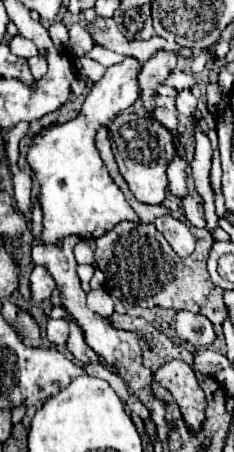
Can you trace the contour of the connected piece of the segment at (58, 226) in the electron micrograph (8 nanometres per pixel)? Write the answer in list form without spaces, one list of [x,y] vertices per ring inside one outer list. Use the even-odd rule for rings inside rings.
[[[127,58],[123,64],[111,66],[105,76],[95,82],[91,94],[85,98],[79,116],[71,122],[45,128],[35,136],[29,148],[27,162],[39,180],[39,202],[43,208],[43,240],[57,242],[69,234],[77,234],[83,240],[99,238],[113,230],[115,224],[129,221],[139,224],[139,216],[127,204],[123,192],[113,182],[95,146],[95,134],[101,126],[107,126],[117,114],[133,106],[139,98],[137,92],[137,60]]]

